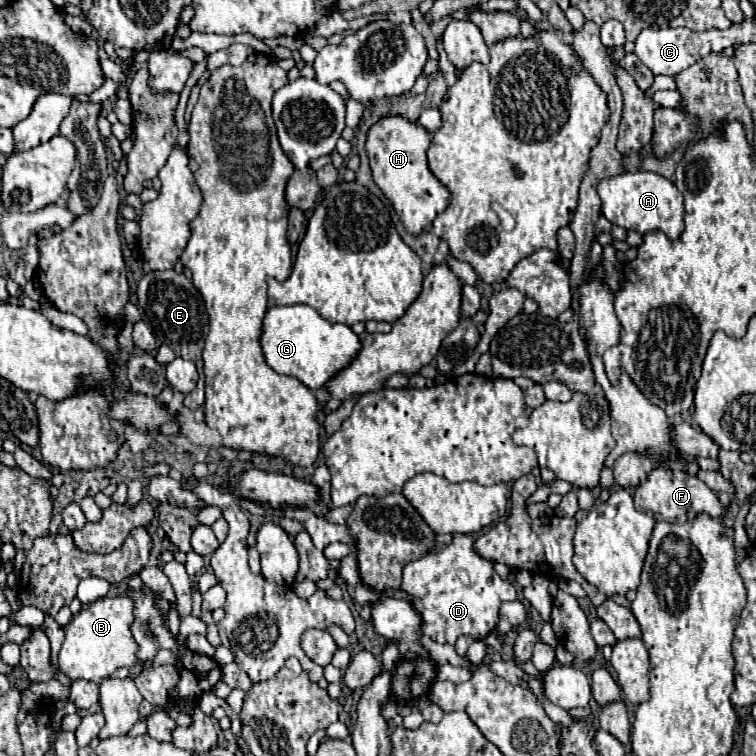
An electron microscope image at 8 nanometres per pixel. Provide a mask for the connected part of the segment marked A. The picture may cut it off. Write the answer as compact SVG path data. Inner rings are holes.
M624 172L604 178L598 184L598 196L602 200L602 214L626 230L640 234L650 230L662 230L670 240L680 238L684 230L684 204L676 186L656 172Z

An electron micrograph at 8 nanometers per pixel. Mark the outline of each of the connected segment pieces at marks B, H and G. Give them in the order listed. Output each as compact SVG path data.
M104 596L88 606L84 606L72 622L64 628L66 640L58 654L58 668L70 680L92 680L100 684L120 666L134 666L138 662L136 652L138 644L130 632L130 624L134 622L134 600L130 596Z
M402 116L382 118L370 128L366 142L374 182L378 184L382 194L392 202L404 228L414 236L418 236L428 224L432 224L436 214L442 212L450 200L450 192L446 190L446 186L442 186L428 168L428 146L430 134L420 124L412 124Z
M272 306L264 316L262 350L266 362L278 374L294 376L310 390L326 388L328 380L344 370L356 358L360 348L360 338L352 332L350 326L332 324L310 306Z

